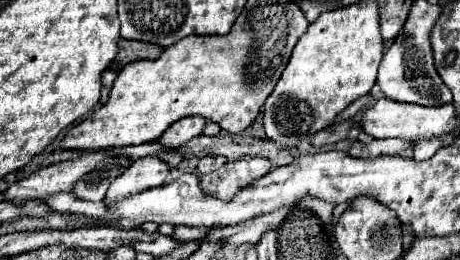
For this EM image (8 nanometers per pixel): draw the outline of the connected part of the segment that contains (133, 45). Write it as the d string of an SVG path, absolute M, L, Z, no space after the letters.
M121 40L119 42L119 54L115 58L115 64L121 68L137 58L157 58L163 52L163 48L155 44L143 44L135 40Z

